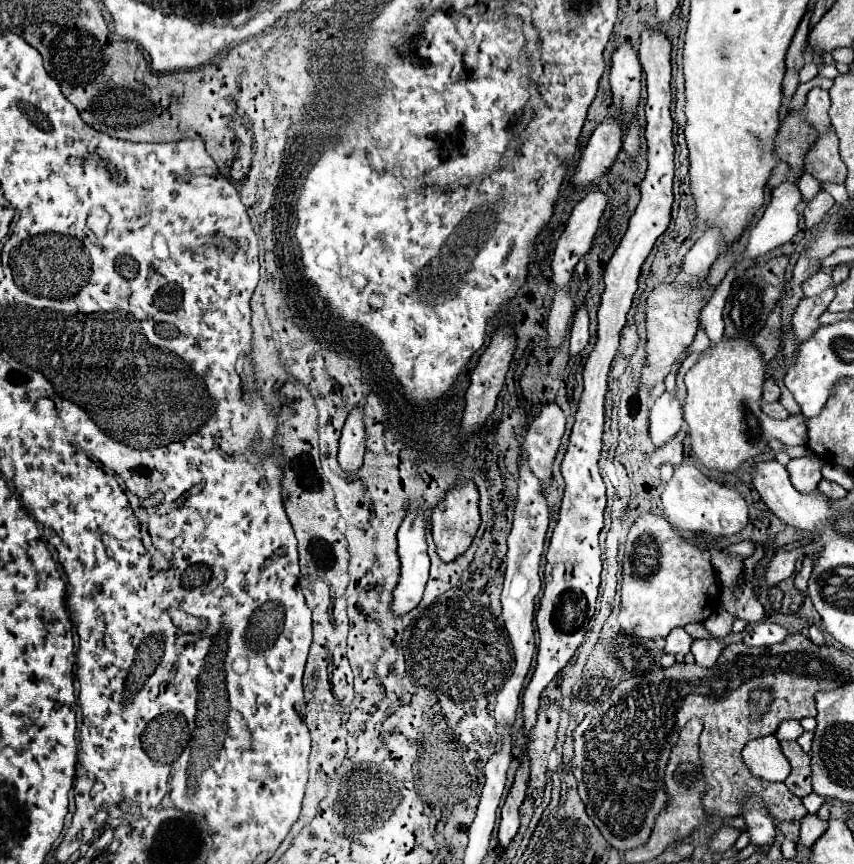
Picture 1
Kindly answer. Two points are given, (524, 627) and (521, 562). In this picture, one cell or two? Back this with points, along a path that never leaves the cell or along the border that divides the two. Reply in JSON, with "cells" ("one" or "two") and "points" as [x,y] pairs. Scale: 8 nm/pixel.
{"cells":"one","points":[[532,584]]}

